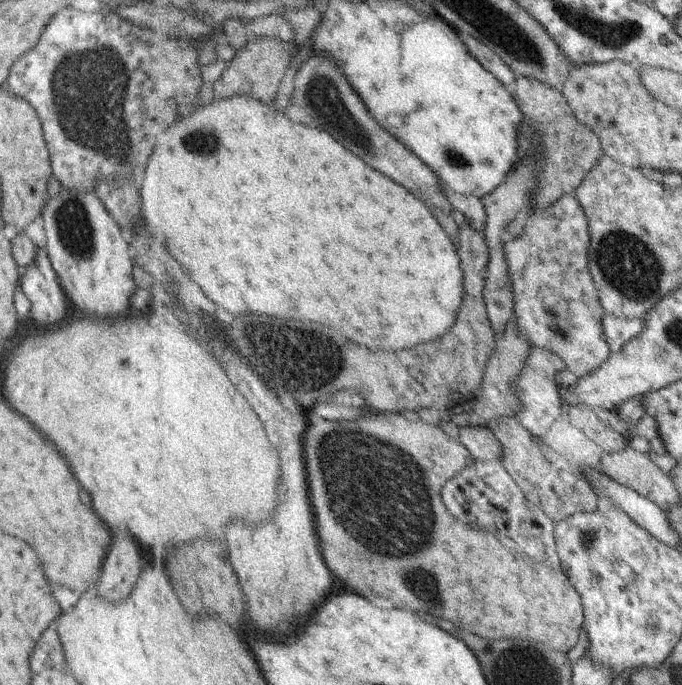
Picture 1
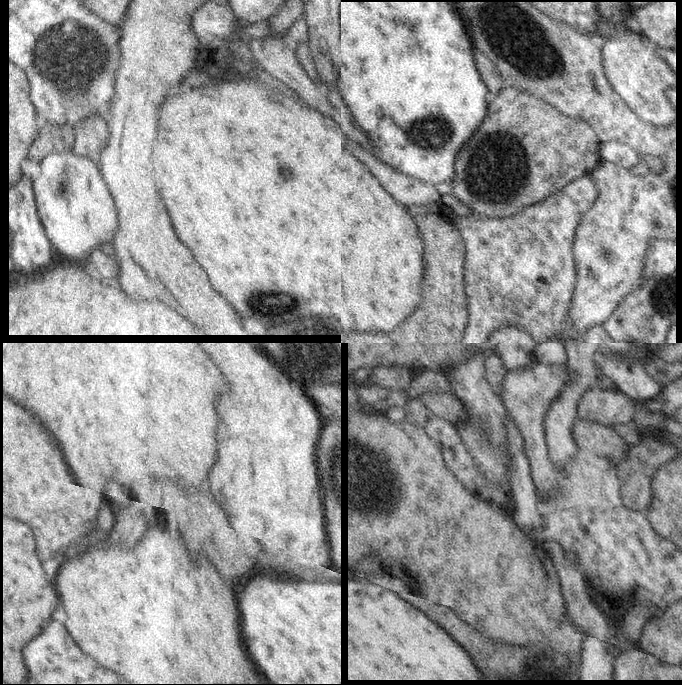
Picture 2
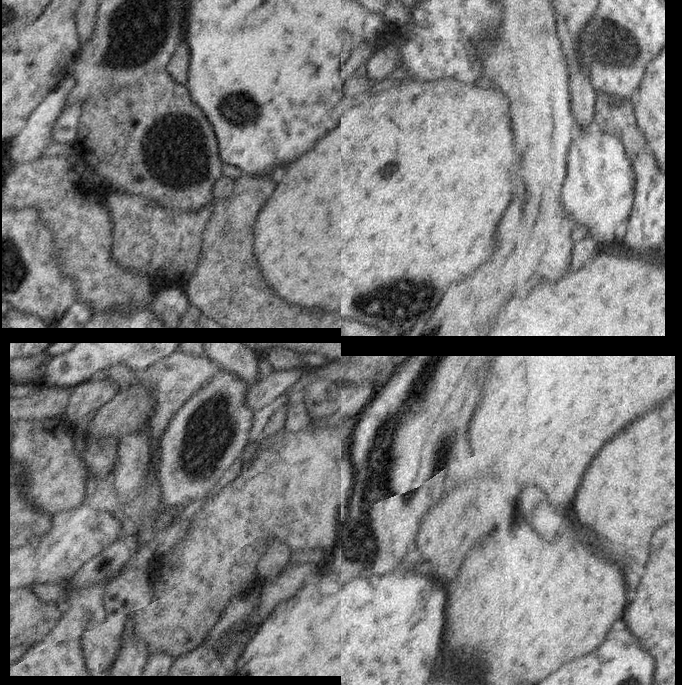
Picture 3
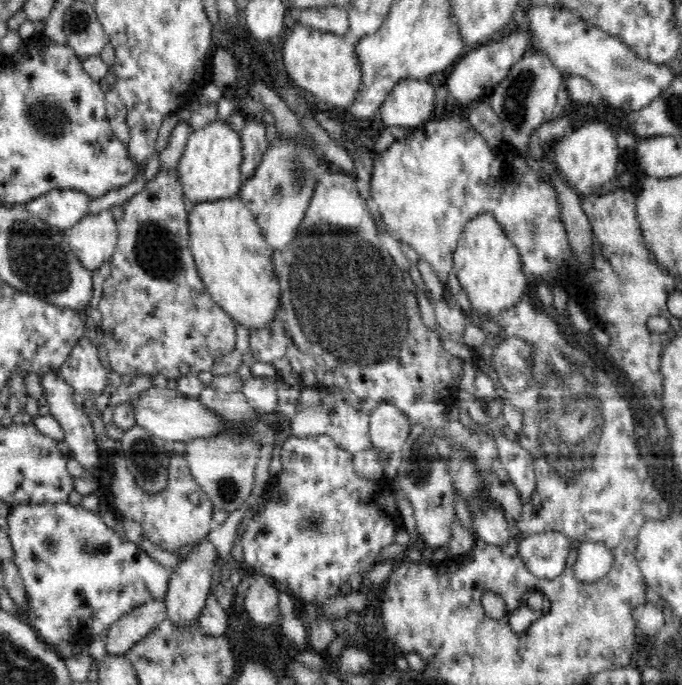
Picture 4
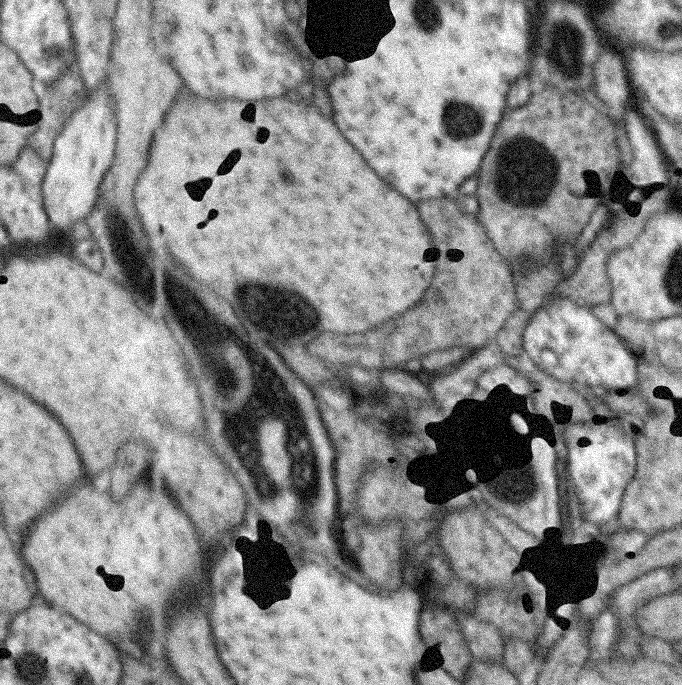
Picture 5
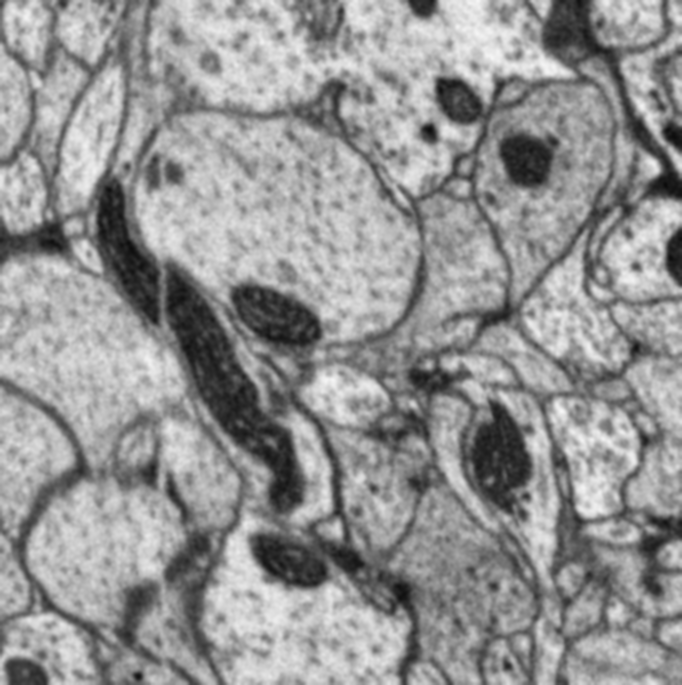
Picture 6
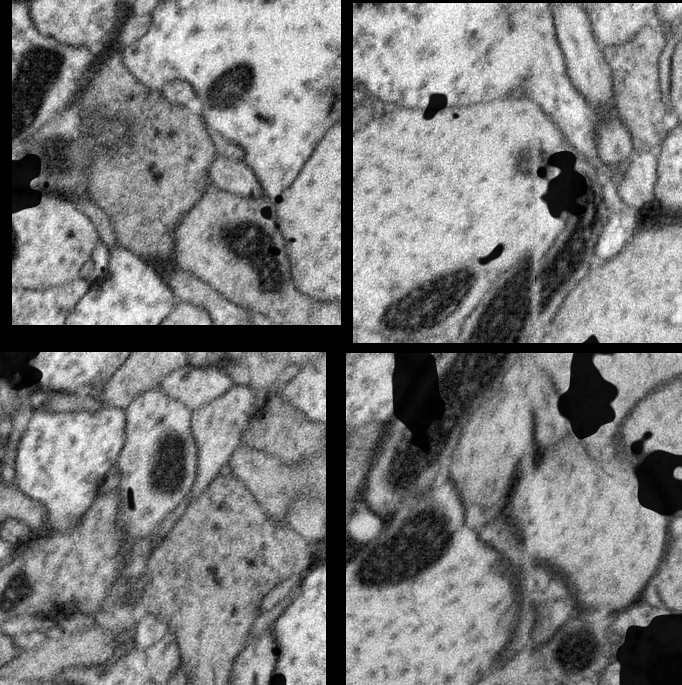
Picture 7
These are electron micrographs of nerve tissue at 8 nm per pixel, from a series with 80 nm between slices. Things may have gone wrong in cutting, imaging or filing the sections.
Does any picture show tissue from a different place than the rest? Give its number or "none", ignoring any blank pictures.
4

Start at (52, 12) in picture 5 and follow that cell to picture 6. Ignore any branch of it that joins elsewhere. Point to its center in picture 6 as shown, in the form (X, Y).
(26, 23)

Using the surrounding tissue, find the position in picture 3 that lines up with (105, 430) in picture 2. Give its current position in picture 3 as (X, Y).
(545, 454)

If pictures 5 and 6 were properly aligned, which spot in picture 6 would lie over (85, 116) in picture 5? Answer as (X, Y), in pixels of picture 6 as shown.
(89, 127)

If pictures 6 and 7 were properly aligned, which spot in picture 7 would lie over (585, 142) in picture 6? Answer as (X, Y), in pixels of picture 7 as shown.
(104, 135)

